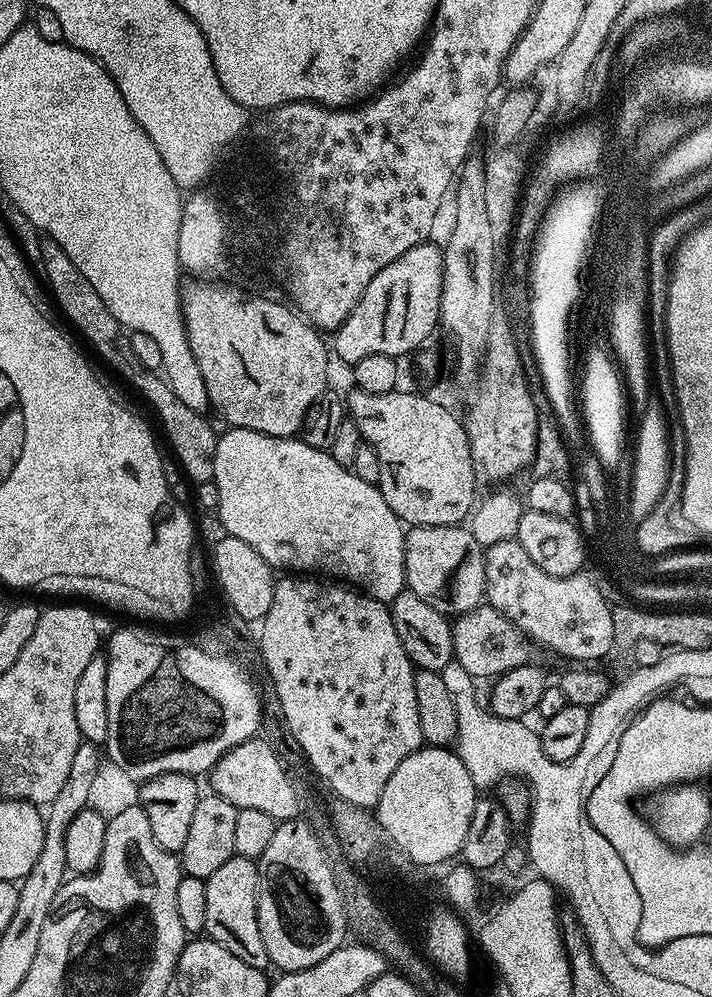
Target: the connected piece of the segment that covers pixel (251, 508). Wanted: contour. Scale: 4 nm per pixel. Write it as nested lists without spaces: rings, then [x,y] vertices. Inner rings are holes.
[[[229,427],[224,431],[228,432],[221,431],[216,441],[212,480],[220,495],[218,515],[227,535],[242,538],[276,570],[339,578],[364,595],[385,602],[405,591],[406,528],[394,510],[386,506],[377,485],[362,482],[351,468],[334,462],[331,451],[305,444],[299,438],[267,436],[245,428]]]

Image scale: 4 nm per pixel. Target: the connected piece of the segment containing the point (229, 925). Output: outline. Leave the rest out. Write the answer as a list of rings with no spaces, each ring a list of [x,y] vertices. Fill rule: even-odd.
[[[232,856],[214,874],[204,881],[206,886],[206,926],[209,940],[220,943],[249,966],[260,969],[269,967],[266,945],[262,943],[262,930],[258,930],[258,886],[260,870],[257,861],[245,856]]]

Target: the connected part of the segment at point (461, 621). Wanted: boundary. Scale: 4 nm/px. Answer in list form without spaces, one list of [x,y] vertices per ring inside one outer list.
[[[481,606],[469,612],[463,612],[461,616],[451,621],[451,625],[455,663],[460,664],[473,678],[481,678],[480,676],[495,678],[523,664],[533,663],[532,641],[497,608]]]

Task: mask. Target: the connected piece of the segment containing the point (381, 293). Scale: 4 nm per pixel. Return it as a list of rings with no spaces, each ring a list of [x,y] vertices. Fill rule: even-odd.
[[[425,242],[406,250],[390,266],[386,266],[370,280],[363,291],[362,298],[355,304],[351,314],[335,331],[332,341],[333,353],[351,366],[371,354],[386,354],[402,358],[406,352],[417,351],[420,345],[439,325],[442,292],[442,270],[444,269],[444,250],[439,243]]]

